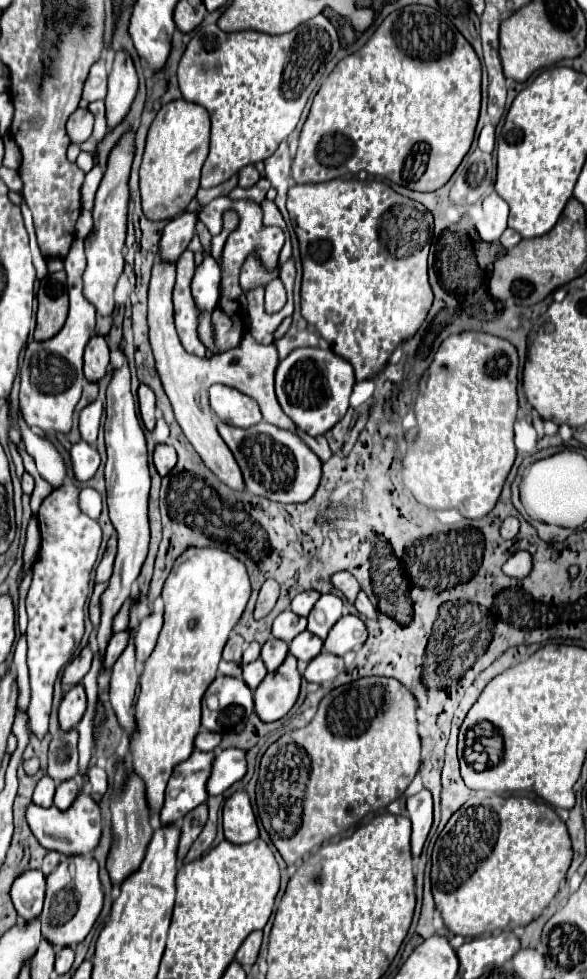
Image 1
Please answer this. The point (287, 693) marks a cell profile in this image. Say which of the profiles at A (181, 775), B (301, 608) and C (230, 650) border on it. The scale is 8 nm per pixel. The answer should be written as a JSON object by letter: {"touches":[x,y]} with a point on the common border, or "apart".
{"A":"apart","B":"apart","C":"apart"}

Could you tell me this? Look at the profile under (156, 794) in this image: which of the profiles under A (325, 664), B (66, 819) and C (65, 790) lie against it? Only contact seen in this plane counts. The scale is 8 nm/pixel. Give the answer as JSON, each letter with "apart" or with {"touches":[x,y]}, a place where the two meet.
{"A":"apart","B":"apart","C":"apart"}

